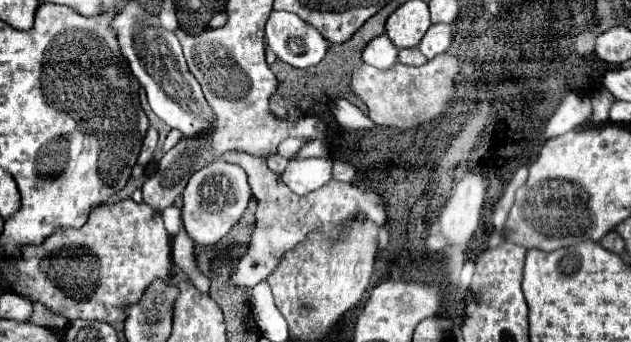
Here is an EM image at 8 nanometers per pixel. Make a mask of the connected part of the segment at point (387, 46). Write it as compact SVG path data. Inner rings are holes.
M380 35L376 39L372 39L364 51L362 51L362 59L364 63L376 67L376 69L390 69L396 65L396 47L394 43L388 39L388 35Z

